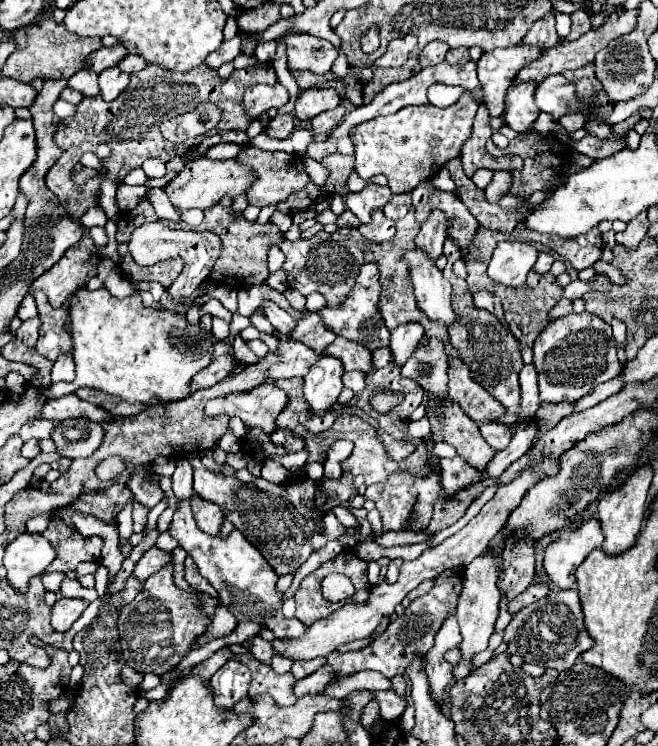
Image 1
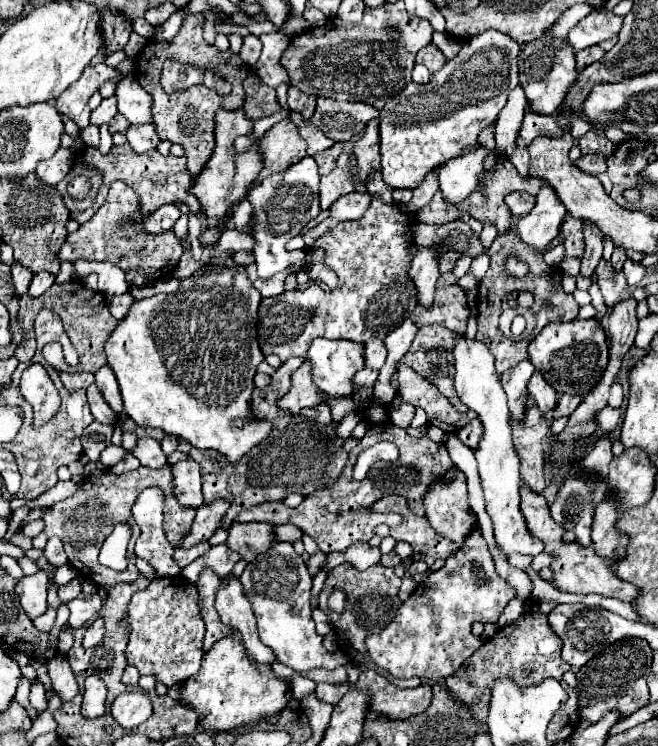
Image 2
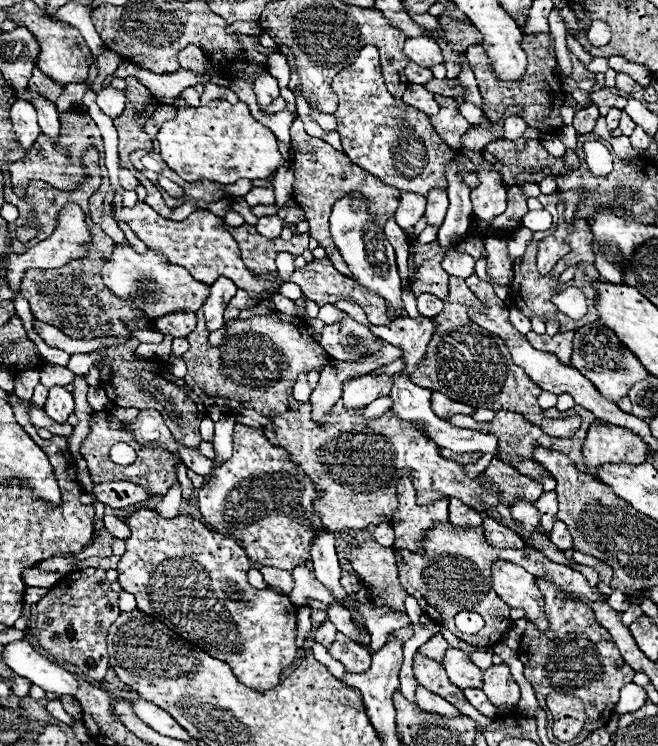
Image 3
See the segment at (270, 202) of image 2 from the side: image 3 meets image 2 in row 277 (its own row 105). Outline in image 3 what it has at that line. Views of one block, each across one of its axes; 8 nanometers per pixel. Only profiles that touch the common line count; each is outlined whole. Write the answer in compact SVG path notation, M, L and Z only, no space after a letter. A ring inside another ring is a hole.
M260 74L254 80L254 92L256 92L256 98L258 98L258 106L260 108L268 108L280 96L278 82L270 74Z

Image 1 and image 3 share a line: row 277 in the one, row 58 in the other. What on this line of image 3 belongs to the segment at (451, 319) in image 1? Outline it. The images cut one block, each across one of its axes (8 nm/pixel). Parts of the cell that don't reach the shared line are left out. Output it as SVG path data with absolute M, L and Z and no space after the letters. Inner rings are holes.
M426 34L416 36L416 38L408 38L404 44L404 54L416 64L424 64L424 68L432 68L432 66L444 62L438 42Z

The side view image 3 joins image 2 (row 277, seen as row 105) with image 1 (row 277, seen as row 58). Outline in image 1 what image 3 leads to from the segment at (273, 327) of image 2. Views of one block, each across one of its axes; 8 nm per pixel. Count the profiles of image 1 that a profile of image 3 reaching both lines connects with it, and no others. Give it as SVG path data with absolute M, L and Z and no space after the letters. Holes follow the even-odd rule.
M362 264L360 266L360 274L356 276L356 284L354 288L348 292L346 300L340 304L340 306L324 306L318 314L320 314L320 320L336 334L336 336L342 336L346 340L352 340L352 342L360 342L364 346L368 346L368 350L376 350L376 348L382 348L382 346L388 346L388 338L390 338L390 330L384 326L384 320L380 318L380 306L378 306L378 300L380 300L380 282L378 282L378 266L376 264Z

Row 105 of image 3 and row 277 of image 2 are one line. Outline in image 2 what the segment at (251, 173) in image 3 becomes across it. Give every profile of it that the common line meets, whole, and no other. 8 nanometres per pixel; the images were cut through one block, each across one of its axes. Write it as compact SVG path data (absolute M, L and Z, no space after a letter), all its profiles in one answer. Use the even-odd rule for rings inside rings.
M222 252L214 264L226 264L228 276L232 278L232 282L190 282L184 280L180 286L180 292L174 294L158 294L154 298L144 298L144 300L136 300L126 318L118 320L116 328L112 330L112 334L108 336L108 342L104 344L104 354L106 354L106 362L112 368L112 372L116 374L120 392L122 392L122 400L124 400L124 412L138 424L138 426L152 426L152 428L162 428L166 434L174 434L174 436L182 436L184 440L188 440L192 446L206 450L206 448L214 448L220 454L224 454L228 458L228 462L236 464L240 456L244 456L252 446L260 444L268 432L270 432L270 422L250 422L250 398L252 398L252 388L254 388L254 374L256 374L256 366L264 360L258 340L256 340L256 312L258 312L258 304L260 304L260 292L252 286L252 282L246 278L244 268L234 268L236 264L232 262L232 254L230 252ZM234 418L244 418L248 420L248 424L244 424L244 428L236 428L232 424Z

